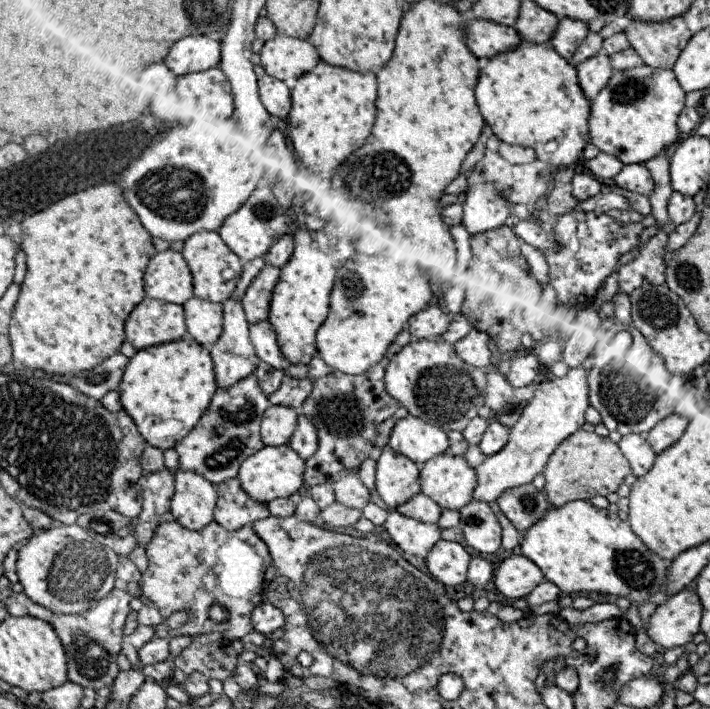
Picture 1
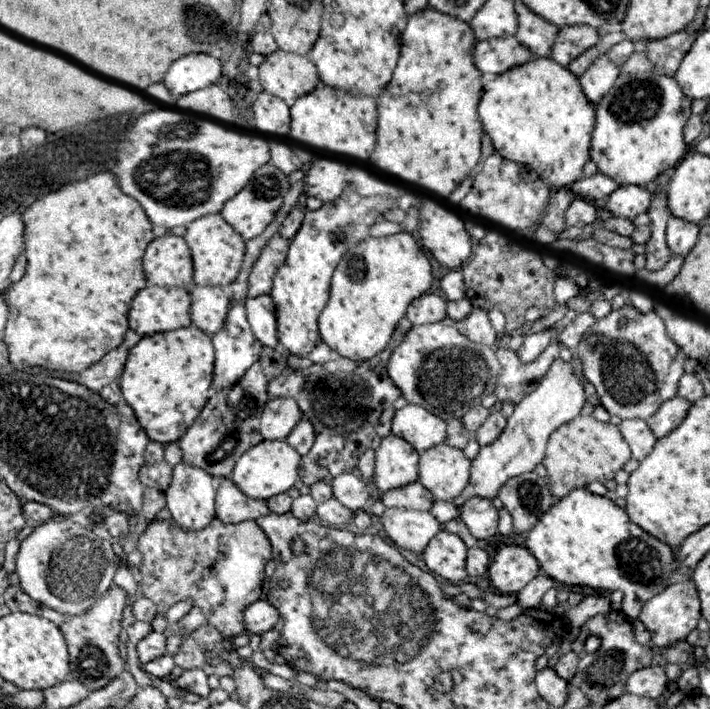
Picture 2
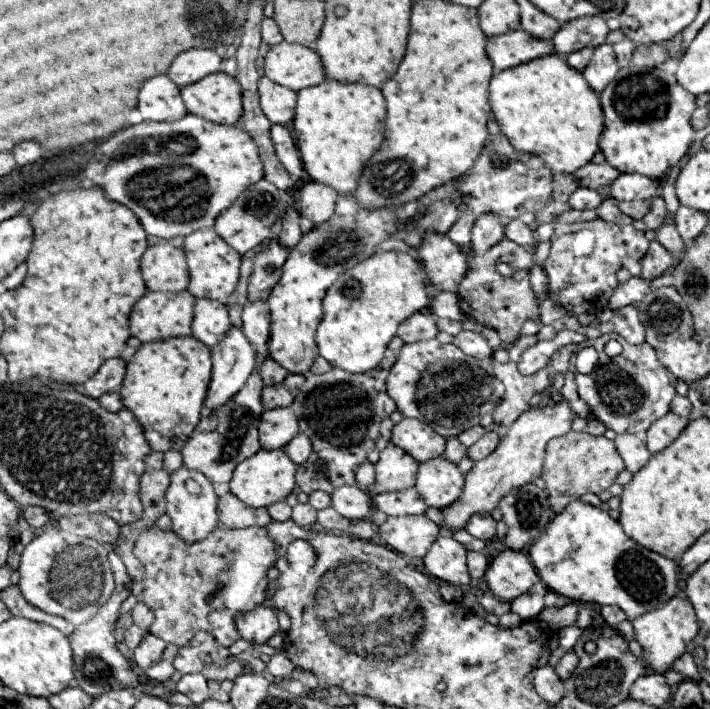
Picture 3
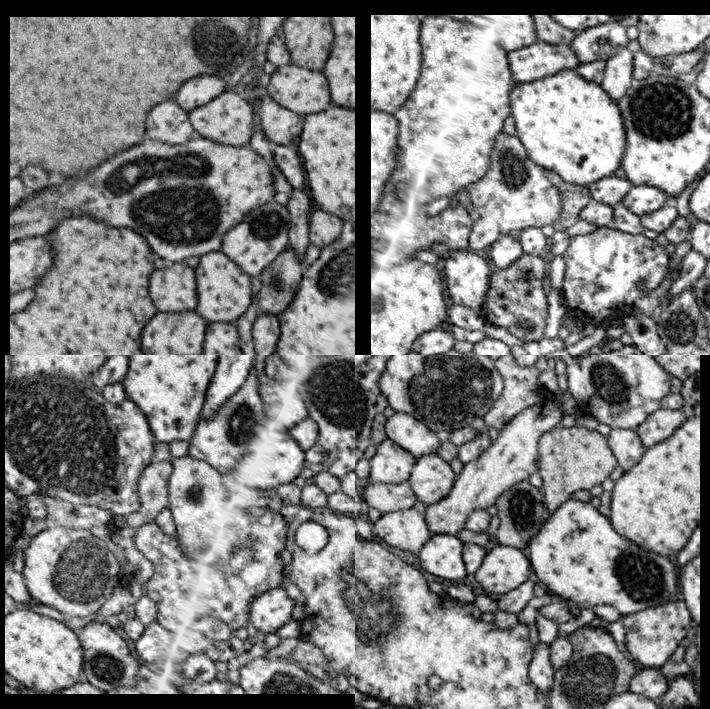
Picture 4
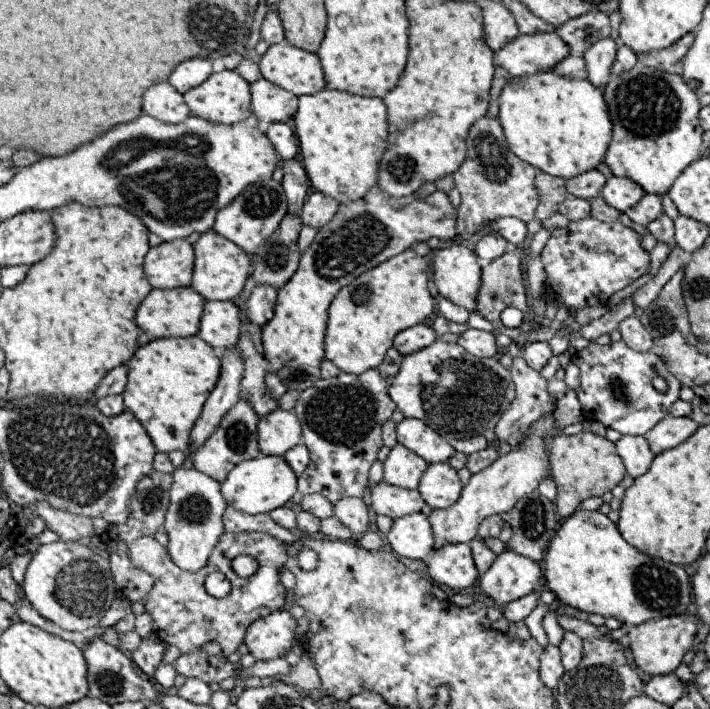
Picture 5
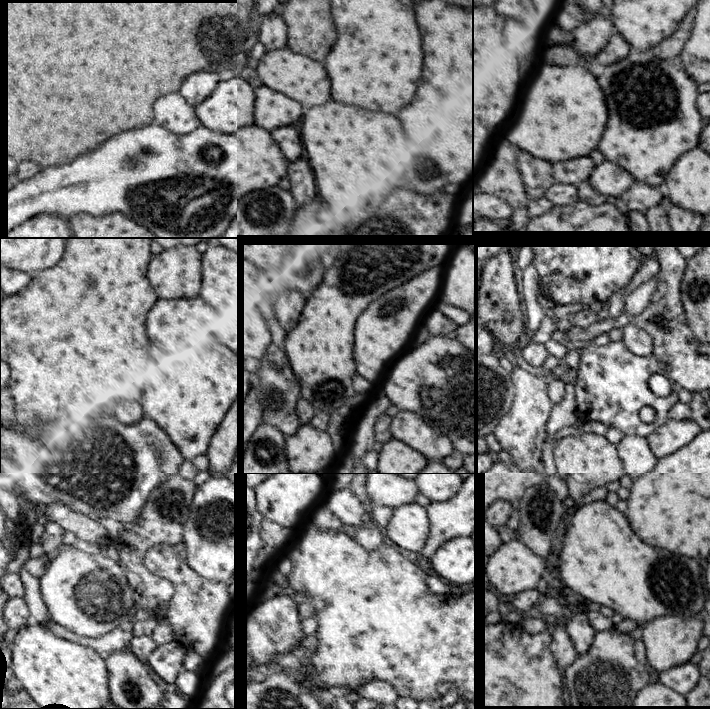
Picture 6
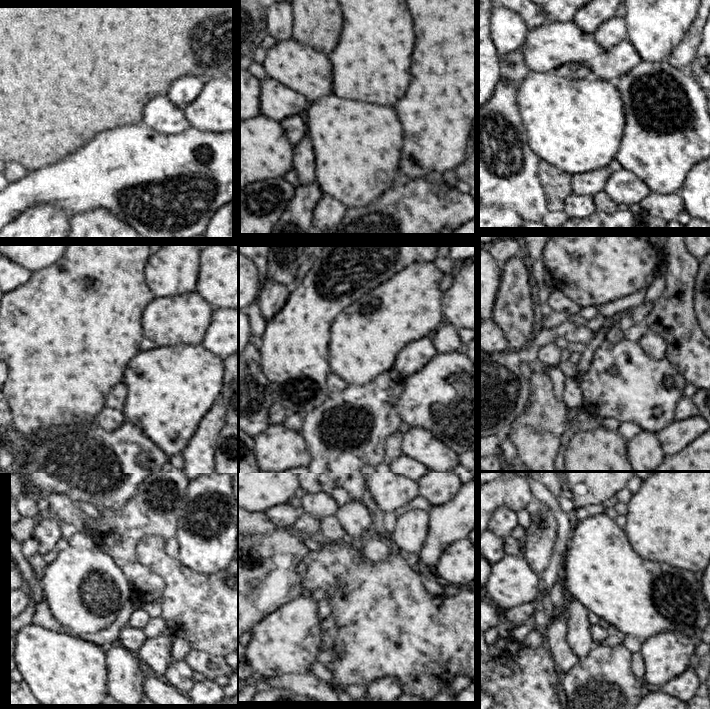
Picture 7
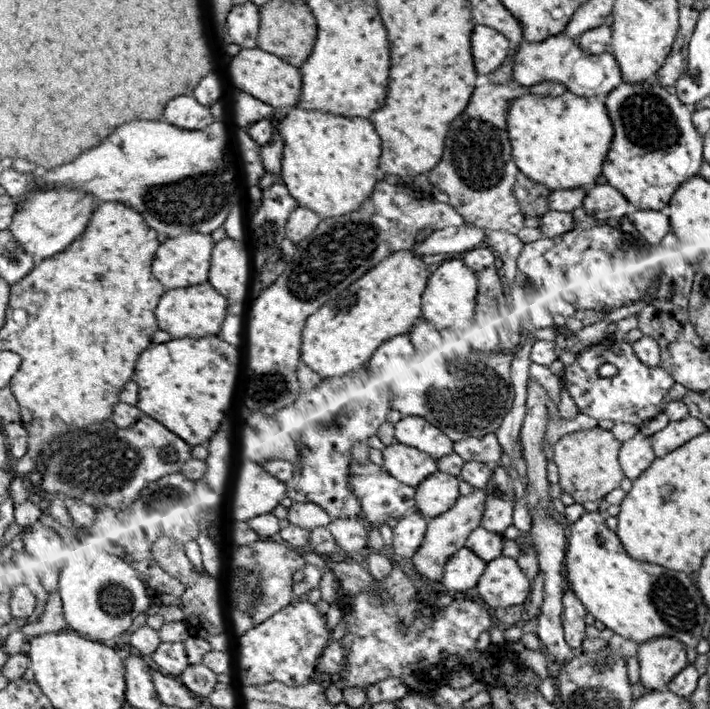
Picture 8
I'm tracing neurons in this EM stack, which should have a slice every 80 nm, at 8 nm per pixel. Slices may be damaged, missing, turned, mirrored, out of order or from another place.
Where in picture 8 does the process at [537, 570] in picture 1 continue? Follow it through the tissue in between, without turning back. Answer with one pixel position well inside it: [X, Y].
[504, 586]

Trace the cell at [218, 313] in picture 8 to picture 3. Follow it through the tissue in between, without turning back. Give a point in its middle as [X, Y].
[158, 316]

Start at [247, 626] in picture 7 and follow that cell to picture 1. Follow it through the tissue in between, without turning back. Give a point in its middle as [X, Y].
[189, 571]

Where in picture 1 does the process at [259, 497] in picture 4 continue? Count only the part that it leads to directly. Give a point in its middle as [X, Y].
[236, 510]

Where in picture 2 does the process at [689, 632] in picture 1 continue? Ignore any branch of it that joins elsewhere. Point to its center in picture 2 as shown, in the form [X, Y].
[672, 616]

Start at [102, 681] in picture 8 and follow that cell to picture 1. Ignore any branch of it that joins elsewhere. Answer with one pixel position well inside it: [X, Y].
[26, 651]

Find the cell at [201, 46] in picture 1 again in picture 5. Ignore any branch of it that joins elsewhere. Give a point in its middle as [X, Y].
[194, 73]

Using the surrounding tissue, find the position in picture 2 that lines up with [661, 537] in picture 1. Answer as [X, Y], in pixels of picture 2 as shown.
[661, 523]

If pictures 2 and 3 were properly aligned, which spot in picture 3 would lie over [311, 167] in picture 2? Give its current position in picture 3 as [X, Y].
[303, 186]

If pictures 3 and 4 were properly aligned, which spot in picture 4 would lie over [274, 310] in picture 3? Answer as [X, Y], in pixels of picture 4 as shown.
[281, 332]

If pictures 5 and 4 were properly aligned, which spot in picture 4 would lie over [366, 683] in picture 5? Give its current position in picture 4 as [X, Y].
[358, 677]

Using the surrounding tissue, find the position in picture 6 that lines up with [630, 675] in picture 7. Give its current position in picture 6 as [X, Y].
[633, 666]

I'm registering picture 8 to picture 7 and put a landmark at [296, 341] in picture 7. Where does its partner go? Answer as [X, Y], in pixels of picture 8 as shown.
[266, 335]

